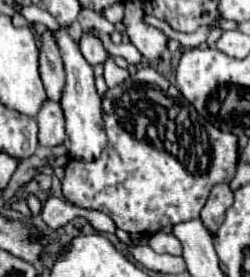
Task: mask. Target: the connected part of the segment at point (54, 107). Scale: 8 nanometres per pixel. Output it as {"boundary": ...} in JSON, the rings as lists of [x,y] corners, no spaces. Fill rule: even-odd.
{"boundary":[[[48,100],[42,110],[36,116],[38,120],[38,144],[46,148],[54,148],[64,144],[66,132],[64,132],[64,114],[58,102]]]}

